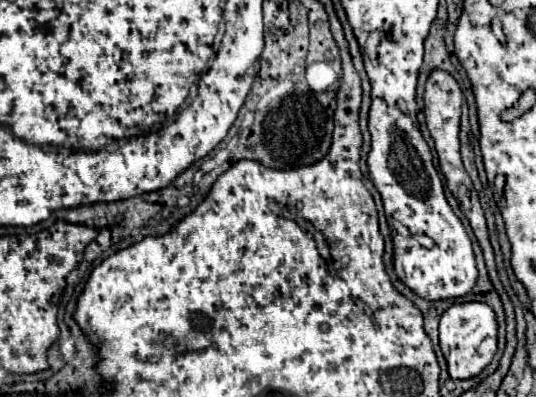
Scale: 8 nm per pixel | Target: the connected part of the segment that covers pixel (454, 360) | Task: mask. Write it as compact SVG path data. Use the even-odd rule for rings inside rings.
M457 303L451 305L439 323L439 347L447 361L451 379L469 379L479 375L493 359L497 351L497 319L485 303Z

